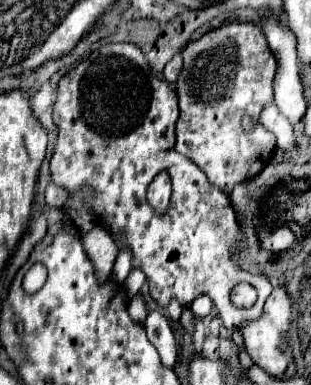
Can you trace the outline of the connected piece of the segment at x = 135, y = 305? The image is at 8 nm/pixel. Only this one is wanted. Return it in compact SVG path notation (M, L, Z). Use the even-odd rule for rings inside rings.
M135 295L131 301L129 301L129 315L133 317L133 321L137 323L143 323L145 317L147 317L147 305L145 305L145 299L143 295Z

